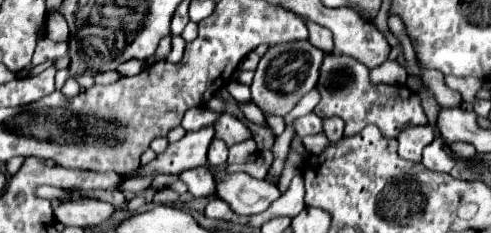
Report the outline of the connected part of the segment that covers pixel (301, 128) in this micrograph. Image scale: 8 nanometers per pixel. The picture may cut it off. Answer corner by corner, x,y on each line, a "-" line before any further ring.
308,113
306,117
294,119
294,129
302,139
302,137
306,137
310,133
320,133
322,131
322,121
320,121
320,117
316,113

